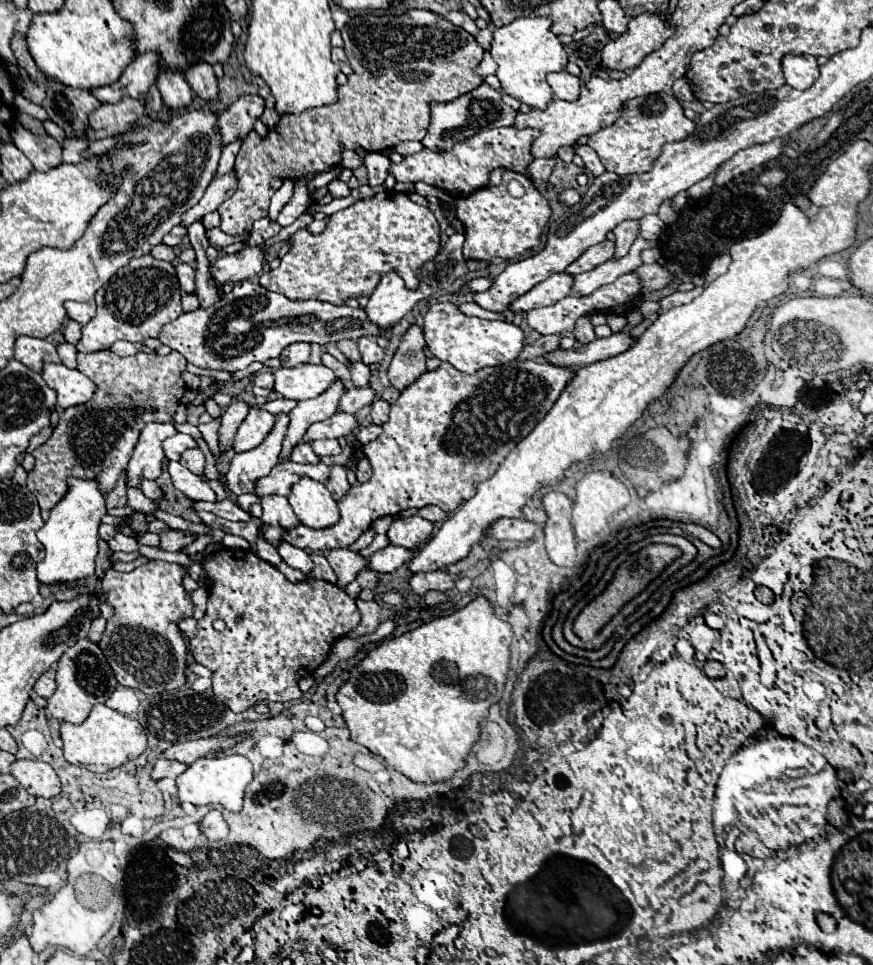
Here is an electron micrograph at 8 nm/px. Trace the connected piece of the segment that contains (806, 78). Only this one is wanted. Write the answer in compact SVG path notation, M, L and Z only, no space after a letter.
M785 55L783 73L787 85L795 89L807 89L819 77L819 65L813 55Z

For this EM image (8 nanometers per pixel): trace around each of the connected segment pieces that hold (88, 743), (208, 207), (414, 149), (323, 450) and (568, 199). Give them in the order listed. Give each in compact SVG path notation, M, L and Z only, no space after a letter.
M95 705L89 717L79 723L61 723L61 741L63 741L63 755L73 765L105 765L105 767L119 767L135 757L139 757L147 749L147 735L145 729L137 719L125 717L107 705Z
M231 169L227 175L219 175L211 181L211 185L207 187L205 195L201 197L201 201L191 207L185 217L183 217L183 225L191 225L193 221L201 219L203 215L215 211L225 199L229 199L235 193L237 187L237 179L235 179L235 169Z
M403 141L403 143L399 143L393 151L397 151L397 153L401 153L403 157L405 155L413 155L413 153L419 153L423 149L423 145L419 143L419 141Z
M321 439L321 441L313 441L311 443L313 451L323 457L323 455L339 455L341 453L341 445L337 439Z
M567 187L567 189L563 189L563 191L559 193L559 201L561 201L563 205L567 205L567 207L579 203L579 199L581 199L581 193L579 193L577 189L573 189L573 187Z

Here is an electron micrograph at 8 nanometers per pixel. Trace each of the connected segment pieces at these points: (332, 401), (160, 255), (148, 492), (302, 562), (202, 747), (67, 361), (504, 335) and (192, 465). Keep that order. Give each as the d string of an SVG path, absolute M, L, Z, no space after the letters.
M335 379L335 383L331 383L331 387L315 397L315 399L307 399L307 401L299 401L297 407L293 411L289 411L289 429L283 441L283 451L281 451L281 459L289 457L291 449L295 447L295 443L303 437L303 433L307 431L307 427L315 421L323 421L329 419L335 411L337 411L337 403L341 399L341 395L345 393L345 385L341 379Z
M165 243L155 245L155 247L151 249L151 255L153 255L155 259L163 259L163 261L175 261L173 247L169 247L169 245L165 245Z
M143 479L143 483L139 483L139 489L141 489L143 495L149 497L149 499L157 499L157 497L161 495L161 489L157 487L157 483L155 483L155 481L149 481L149 479Z
M287 541L279 543L277 551L279 551L279 555L283 557L283 561L285 561L287 565L291 565L291 567L301 569L303 573L309 573L309 571L313 569L313 561L311 561L311 557L309 557L307 551L303 551L303 549L299 549L299 547L293 547L293 545L287 543Z
M241 735L239 737L207 737L207 739L187 741L187 743L175 743L167 751L163 751L161 757L189 765L189 763L197 761L199 757L213 755L217 749L233 747L239 739L241 739Z
M61 343L61 345L57 347L57 353L59 353L59 359L61 359L63 365L75 367L75 355L77 355L75 345L71 345L71 343Z
M453 303L433 305L425 315L423 333L431 353L441 361L451 363L463 373L477 373L487 365L505 365L517 359L519 351L523 349L523 331L517 325L505 321L485 321L479 317L465 317Z
M193 447L193 449L187 449L187 451L181 455L179 463L185 465L185 467L187 467L189 471L193 471L195 475L201 475L201 473L203 473L203 467L205 467L205 457L203 457L203 453L201 453L197 447Z

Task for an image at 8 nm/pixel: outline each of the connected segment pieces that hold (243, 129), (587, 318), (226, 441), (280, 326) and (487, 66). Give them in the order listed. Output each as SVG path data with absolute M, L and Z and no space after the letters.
M257 93L243 95L231 107L227 107L219 115L223 145L235 141L237 137L245 137L247 133L251 133L255 121L261 119L263 111L265 111L265 99Z
M591 311L591 313L587 313L587 315L583 315L583 317L577 319L573 333L575 333L575 339L579 343L591 343L595 339L595 331L593 331L593 323L591 323L591 317L595 313L599 313L599 311Z
M233 401L227 411L221 415L221 429L219 429L219 449L229 451L233 445L233 437L241 421L249 413L249 403L245 401Z
M253 281L235 283L233 291L225 293L211 307L199 307L189 313L181 313L179 319L167 323L159 341L179 351L189 363L197 367L209 367L219 371L239 371L249 363L279 357L281 351L297 341L305 343L337 343L339 339L381 337L387 331L379 331L375 323L367 319L363 307L331 305L325 301L291 301L285 295L263 289Z
M487 53L485 57L483 57L483 61L479 63L479 67L477 67L477 73L485 79L487 75L493 75L497 71L497 65L495 65L495 61L493 61L493 57Z

